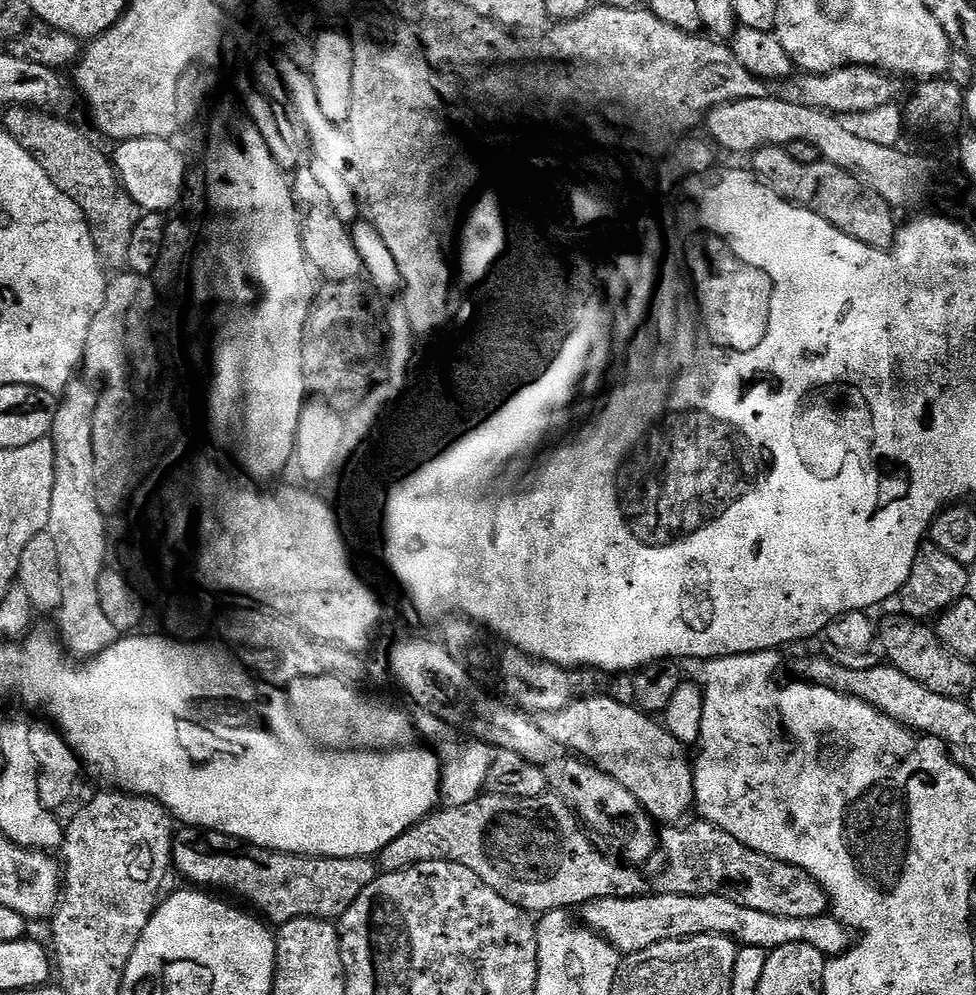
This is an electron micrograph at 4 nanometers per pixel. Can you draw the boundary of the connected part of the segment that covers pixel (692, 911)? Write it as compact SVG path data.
M659 894L635 896L632 900L594 900L587 905L587 923L621 954L641 952L667 940L689 940L692 936L730 936L741 945L771 950L794 942L814 946L825 958L847 952L854 943L849 925L841 924L835 915L814 918L782 918L738 906L721 896L674 896Z

